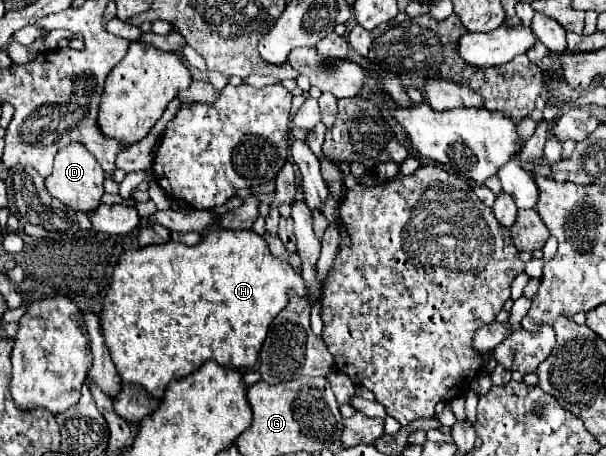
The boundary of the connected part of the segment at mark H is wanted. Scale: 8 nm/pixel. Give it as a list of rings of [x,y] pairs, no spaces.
[[[210,230],[208,234],[204,234],[202,242],[196,246],[186,246],[180,242],[164,242],[164,244],[154,244],[154,246],[146,246],[146,248],[130,248],[120,256],[120,262],[114,268],[114,280],[106,292],[106,298],[102,302],[102,314],[100,314],[100,324],[102,324],[102,334],[106,340],[106,346],[112,354],[112,362],[118,368],[118,374],[122,376],[124,384],[134,384],[144,388],[150,396],[162,398],[166,386],[172,380],[180,380],[192,372],[196,372],[206,360],[216,360],[220,366],[226,368],[244,368],[244,366],[252,366],[258,358],[258,352],[264,344],[266,332],[270,322],[274,320],[274,316],[288,304],[286,298],[286,290],[288,288],[298,288],[300,286],[300,278],[296,276],[294,268],[286,262],[286,260],[278,260],[270,254],[268,244],[264,242],[262,236],[258,236],[252,230]]]

